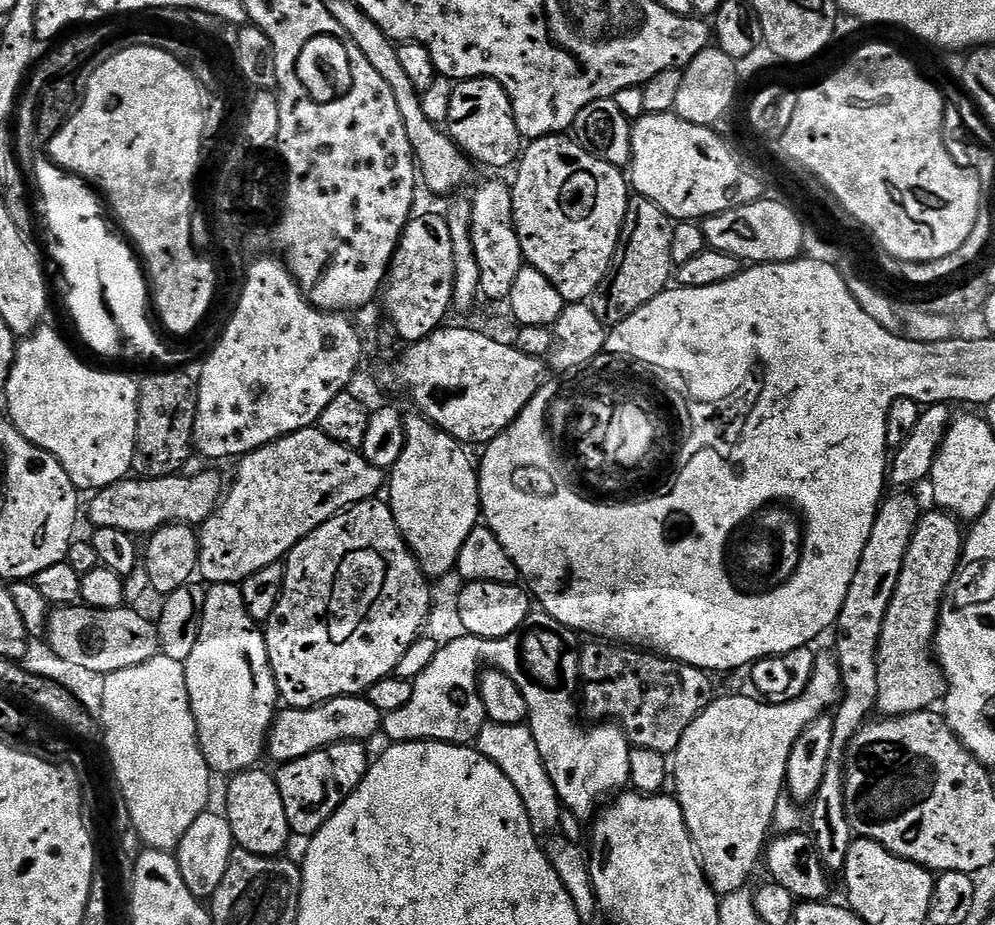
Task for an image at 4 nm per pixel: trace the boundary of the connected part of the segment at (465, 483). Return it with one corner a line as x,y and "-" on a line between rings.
412,410
404,416
406,430
406,446
402,450
402,458
390,470
386,480
386,503
392,509
394,522
404,536
408,549
416,556
425,576
435,578
451,573
458,562
458,554
462,551
466,538
470,538
470,530
481,523
480,510
480,477
474,460
467,456
465,445
461,444
446,430
442,430
433,420
421,416

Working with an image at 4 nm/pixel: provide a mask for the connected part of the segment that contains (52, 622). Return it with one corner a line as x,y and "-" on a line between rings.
83,603
56,606
49,611
46,641
60,660
84,672
107,674
138,666
161,655
160,635
153,621
148,621
131,606
114,610
89,608

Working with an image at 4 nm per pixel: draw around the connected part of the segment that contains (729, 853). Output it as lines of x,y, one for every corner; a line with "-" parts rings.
821,650
815,655
809,684
796,700
773,704
755,695
717,695
690,722
682,742
678,742
674,799
680,804
696,845
704,877
717,897
726,897
749,883
770,836
774,806
778,806
778,798
786,788
794,742
817,718
829,715
844,695
842,670
835,655

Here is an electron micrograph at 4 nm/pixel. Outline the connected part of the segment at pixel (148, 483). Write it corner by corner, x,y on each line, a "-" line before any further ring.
208,466
205,472
196,472
193,476
177,474
174,476
154,476
151,478
125,478
112,484
109,488
99,489
92,500
92,505
87,505
86,516
93,520
96,528
113,528
133,534
151,534
158,531
163,524
191,524
199,526
209,520
216,509
220,507
221,499
226,491
226,476
215,472
215,467

